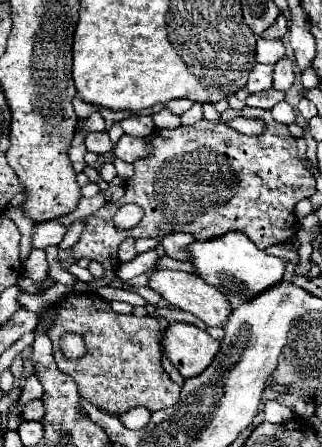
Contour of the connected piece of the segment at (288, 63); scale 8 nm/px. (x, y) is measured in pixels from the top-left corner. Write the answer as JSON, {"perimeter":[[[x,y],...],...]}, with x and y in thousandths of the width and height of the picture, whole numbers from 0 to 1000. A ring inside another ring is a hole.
{"perimeter":[[[879,128],[854,141],[854,168],[848,168],[848,195],[891,204],[916,181],[916,136],[898,128]]]}

